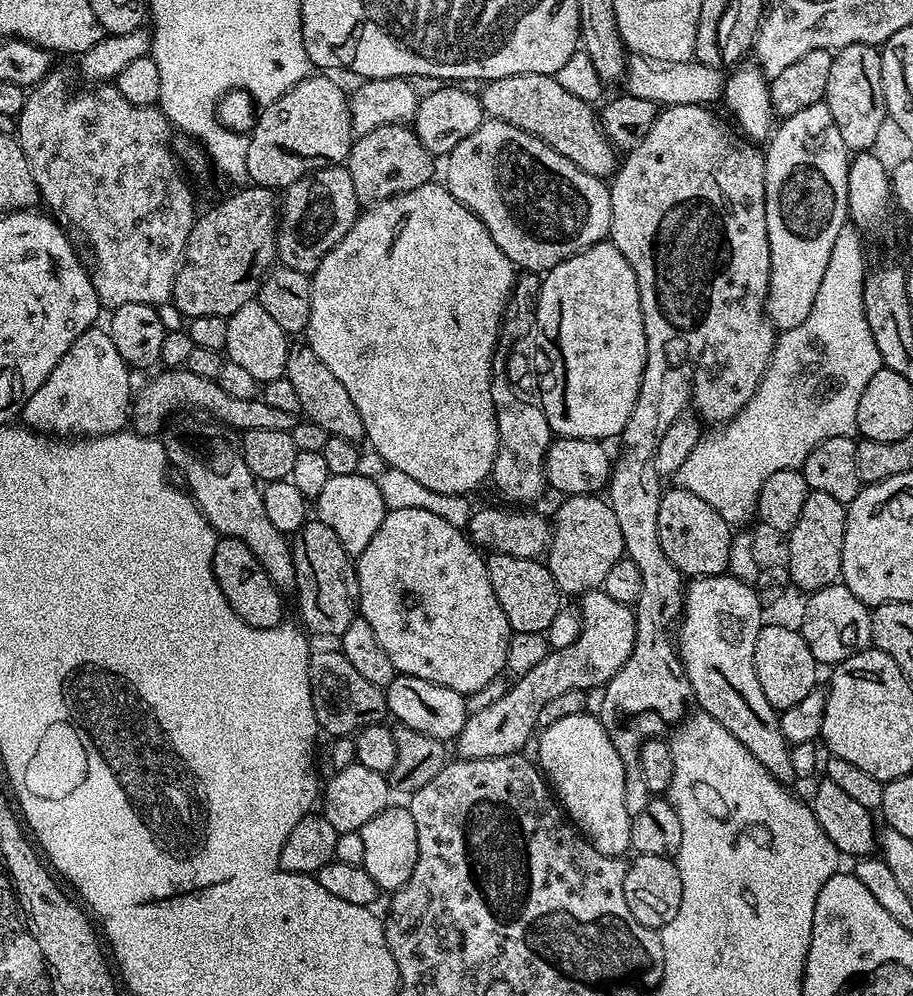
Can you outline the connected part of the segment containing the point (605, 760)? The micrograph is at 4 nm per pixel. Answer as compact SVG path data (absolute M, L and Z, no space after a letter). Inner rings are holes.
M587 711L578 714L570 714L570 718L561 718L546 726L539 733L540 745L536 752L540 755L538 767L546 777L557 801L562 805L567 819L578 829L581 836L598 850L607 856L623 857L632 847L630 842L630 830L632 818L626 814L626 802L624 800L624 771L622 770L622 758L618 758L618 750L614 750L614 742L610 742L610 734L602 726L602 722L595 715Z

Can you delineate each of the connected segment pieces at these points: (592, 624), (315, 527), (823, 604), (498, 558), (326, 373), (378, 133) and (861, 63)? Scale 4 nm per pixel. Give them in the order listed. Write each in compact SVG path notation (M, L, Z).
M602 588L584 593L588 604L578 604L582 614L582 630L570 646L549 651L548 655L526 674L515 677L516 684L509 683L498 702L475 709L469 715L466 726L462 726L454 741L455 755L461 760L502 758L525 751L528 739L538 728L538 713L542 706L566 690L582 688L600 690L630 658L636 641L636 613L622 602L614 602Z
M318 518L305 520L291 541L292 561L296 571L294 596L300 599L300 616L309 633L339 638L358 616L358 582L353 557L342 550L338 534Z
M842 582L827 584L807 597L804 617L798 623L810 654L814 654L817 665L835 666L850 658L855 652L862 652L872 644L872 613Z
M491 553L487 557L490 586L494 586L494 598L498 598L498 606L502 606L502 614L506 614L506 622L512 632L547 633L550 622L554 622L554 614L562 606L560 587L554 582L547 563L539 559L527 560L514 558L510 554Z
M307 346L289 347L284 377L294 385L305 421L316 423L328 432L329 436L341 436L357 442L365 439L362 414L358 414L357 408L354 407L354 401L351 400L346 386L342 386L342 382L334 378L332 371L322 363L322 358L318 358L318 354L314 354L314 350Z
M391 124L378 126L378 130L370 130L370 134L365 136L356 136L348 152L346 167L354 182L356 201L361 206L371 206L379 200L389 200L392 196L429 183L433 179L432 163L434 157L422 142L418 142L415 127Z
M873 45L846 46L833 55L823 103L828 105L830 114L834 114L838 134L842 134L842 142L846 142L849 153L866 152L877 147L876 139L886 125L886 109L882 90L882 62L879 51Z

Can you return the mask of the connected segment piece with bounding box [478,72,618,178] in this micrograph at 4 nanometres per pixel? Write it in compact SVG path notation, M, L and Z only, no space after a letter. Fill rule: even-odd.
M533 72L514 74L487 81L481 88L484 89L479 89L478 92L480 105L491 119L510 122L510 126L518 126L518 130L526 130L532 136L537 136L539 140L558 150L558 154L570 158L574 166L586 170L586 174L608 178L615 173L618 152L601 130L593 105L562 90L555 76L543 76Z

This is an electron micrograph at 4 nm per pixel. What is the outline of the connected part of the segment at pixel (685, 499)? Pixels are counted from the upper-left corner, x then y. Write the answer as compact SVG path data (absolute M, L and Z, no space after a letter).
M672 486L672 489L661 491L660 501L658 502L658 542L662 542L662 554L666 554L666 558L670 558L670 562L674 562L674 566L680 571L681 576L685 578L695 578L702 576L723 576L728 572L728 563L730 562L731 542L734 535L733 525L726 522L726 518L722 518L722 514L718 514L718 510L714 510L714 506L709 506L707 502L702 502L702 498L698 498L698 494L690 494L690 490L679 486Z

